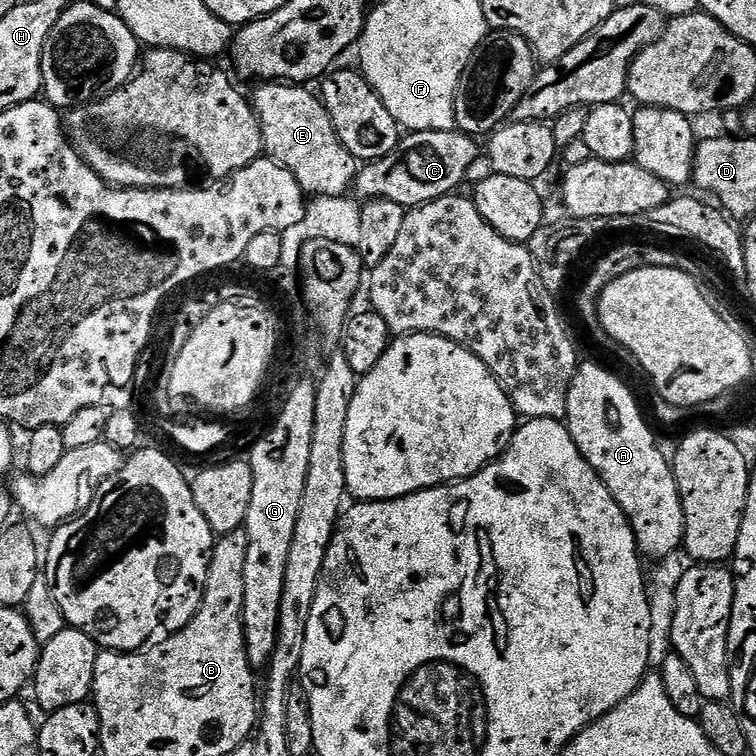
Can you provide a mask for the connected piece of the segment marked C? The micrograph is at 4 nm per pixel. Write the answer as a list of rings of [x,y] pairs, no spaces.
[[[459,130],[408,132],[401,135],[399,146],[386,154],[386,158],[367,161],[357,171],[354,192],[361,196],[361,201],[389,200],[398,202],[405,210],[451,196],[460,183],[467,181],[470,166],[481,159],[482,148],[476,144],[479,143],[473,137]]]

